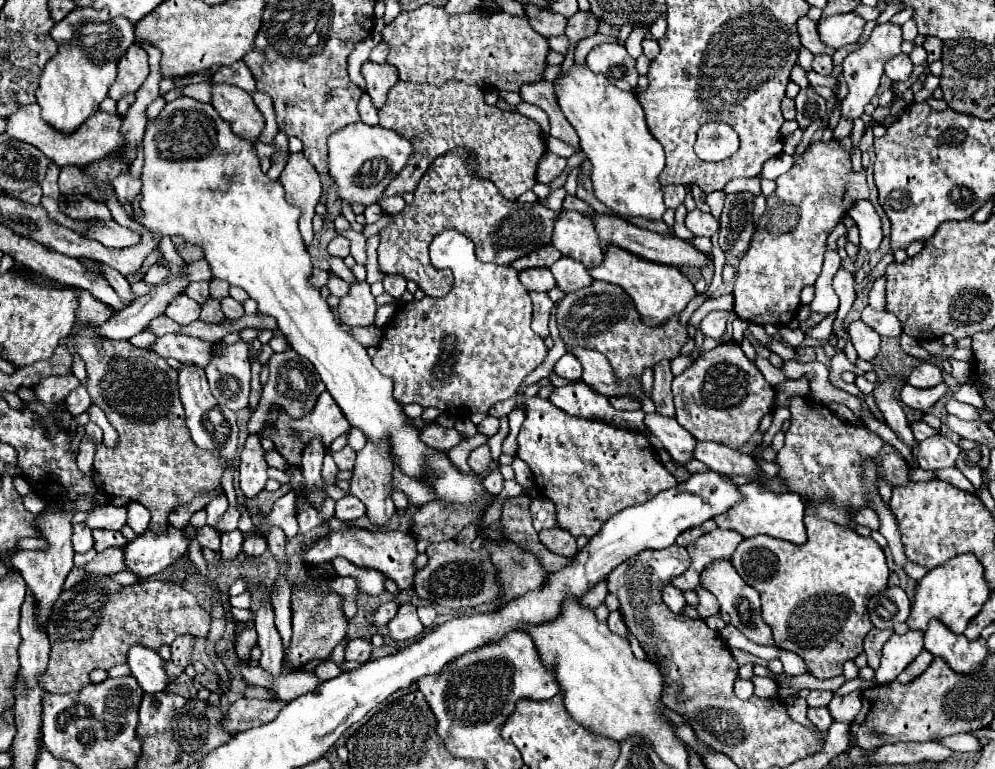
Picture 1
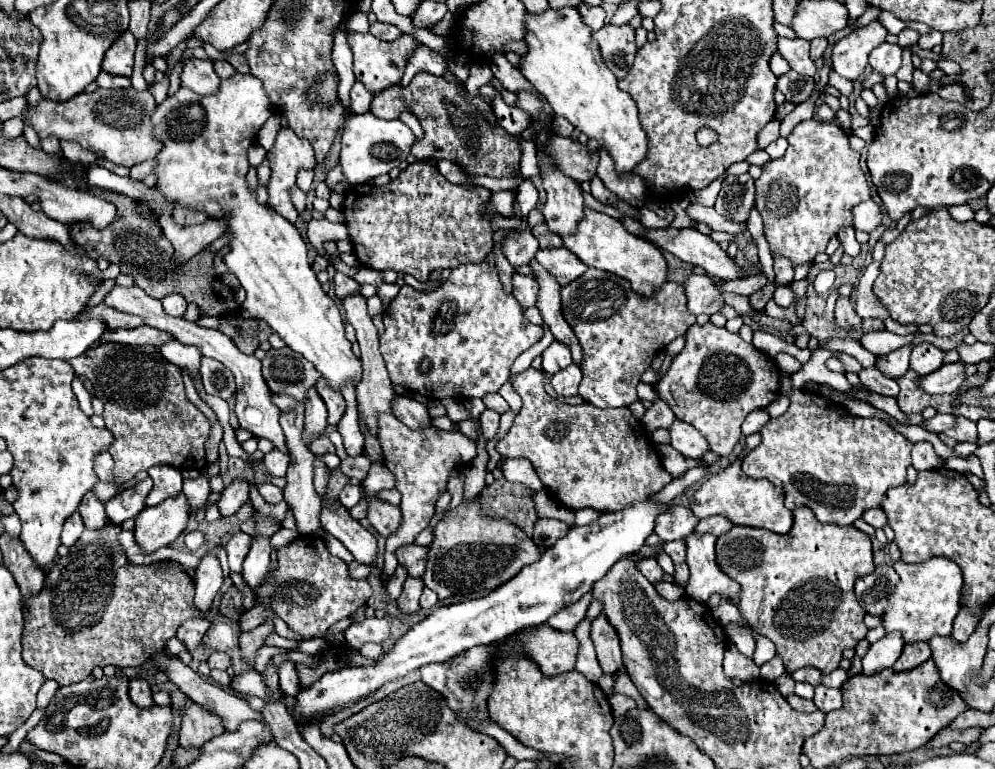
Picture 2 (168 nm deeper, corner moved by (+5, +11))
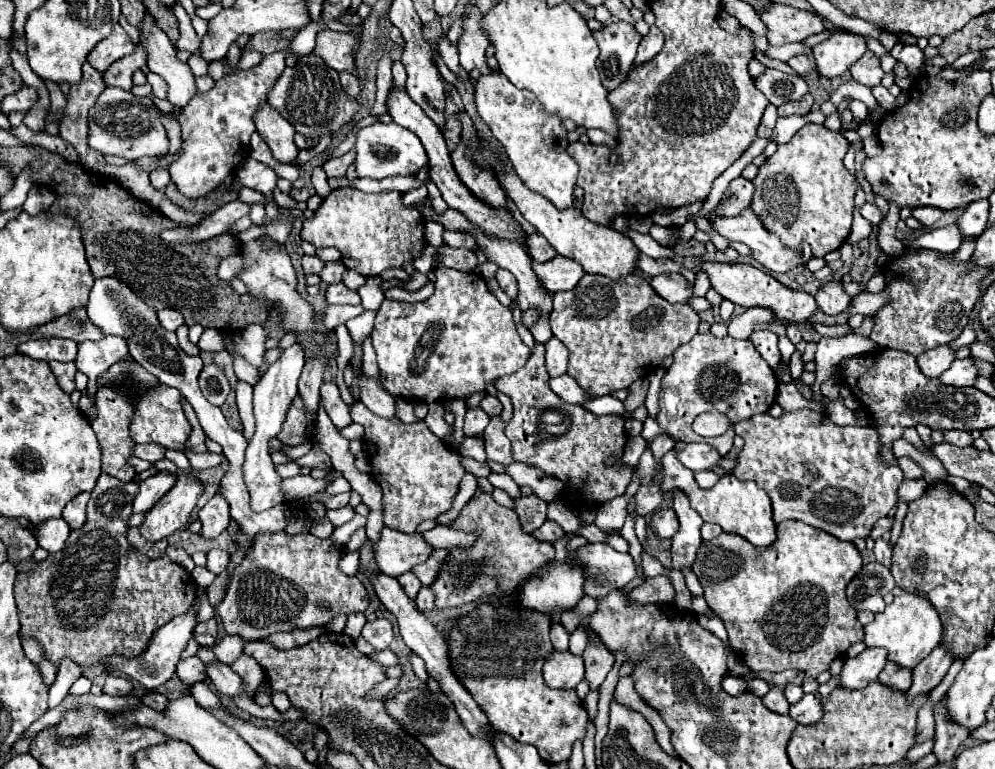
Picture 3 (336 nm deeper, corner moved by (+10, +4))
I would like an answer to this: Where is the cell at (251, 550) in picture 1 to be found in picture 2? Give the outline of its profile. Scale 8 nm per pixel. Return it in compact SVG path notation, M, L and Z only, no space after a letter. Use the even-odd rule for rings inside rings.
M242 531L234 533L232 539L228 541L226 553L228 553L228 563L230 563L230 571L232 573L240 573L242 561L246 557L246 553L250 551L250 545L252 545L252 535L242 533Z

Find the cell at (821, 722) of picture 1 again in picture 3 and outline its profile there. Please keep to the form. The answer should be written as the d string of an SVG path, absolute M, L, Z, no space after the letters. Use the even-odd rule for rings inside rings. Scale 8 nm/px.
M773 686L763 698L763 706L769 708L771 712L777 712L777 714L787 714L789 710L789 702L785 700L785 694L783 694L783 688L779 686Z

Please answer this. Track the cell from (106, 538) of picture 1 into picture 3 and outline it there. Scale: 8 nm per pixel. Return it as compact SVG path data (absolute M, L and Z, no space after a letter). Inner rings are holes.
M81 492L77 494L65 508L63 508L63 520L69 524L69 528L81 528L81 524L85 524L85 508L87 508L87 500L89 500L89 492Z

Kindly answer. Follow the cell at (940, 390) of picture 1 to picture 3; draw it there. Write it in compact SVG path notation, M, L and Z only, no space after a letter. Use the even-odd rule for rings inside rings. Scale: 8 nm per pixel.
M971 358L955 360L947 372L941 374L941 380L949 386L973 386L979 376L977 366L973 364Z

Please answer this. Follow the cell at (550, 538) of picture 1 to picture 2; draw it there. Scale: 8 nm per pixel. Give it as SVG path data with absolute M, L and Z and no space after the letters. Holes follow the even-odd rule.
M538 519L536 525L534 525L534 543L538 547L552 547L558 539L562 539L566 533L570 531L570 527L562 521L556 521L556 519Z

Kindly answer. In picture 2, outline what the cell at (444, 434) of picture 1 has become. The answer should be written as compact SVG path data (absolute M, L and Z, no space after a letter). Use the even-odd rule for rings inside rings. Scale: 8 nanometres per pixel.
M398 395L394 399L394 415L410 429L428 429L432 427L432 417L424 403Z

